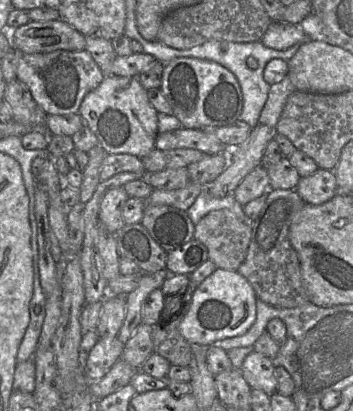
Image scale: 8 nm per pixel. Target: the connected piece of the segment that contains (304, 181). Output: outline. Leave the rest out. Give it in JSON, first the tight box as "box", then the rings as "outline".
{"box":[296,168,337,205],"outline":[[[318,168],[313,174],[301,177],[296,191],[306,204],[321,205],[337,194],[334,171]]]}

